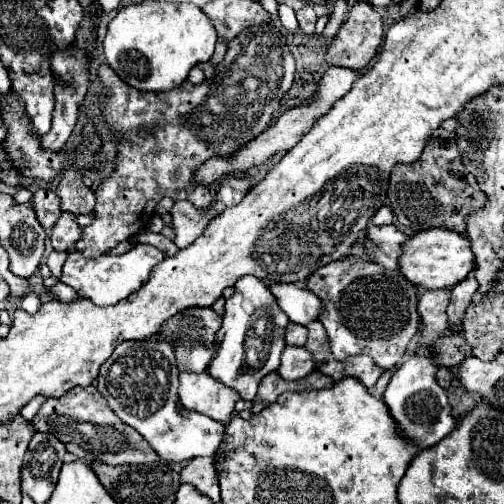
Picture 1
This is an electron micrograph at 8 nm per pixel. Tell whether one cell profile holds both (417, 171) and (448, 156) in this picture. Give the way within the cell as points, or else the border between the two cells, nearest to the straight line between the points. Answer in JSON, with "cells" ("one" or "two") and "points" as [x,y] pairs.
{"cells":"one","points":[[421,172],[431,151]]}

